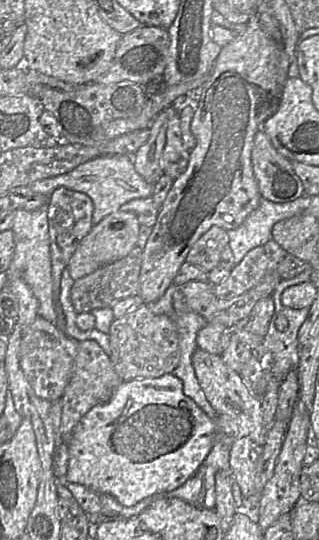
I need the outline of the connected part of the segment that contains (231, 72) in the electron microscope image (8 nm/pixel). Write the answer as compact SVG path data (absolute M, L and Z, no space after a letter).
M255 17L246 24L240 35L221 49L205 84L194 91L199 98L191 121L195 145L190 150L186 169L173 181L163 204L158 209L156 223L143 248L139 276L139 297L143 302L152 303L163 297L173 284L180 267L186 262L192 246L211 227L237 229L259 206L262 197L254 176L251 154L255 136L262 123L278 107L281 88L278 83L278 49Z

